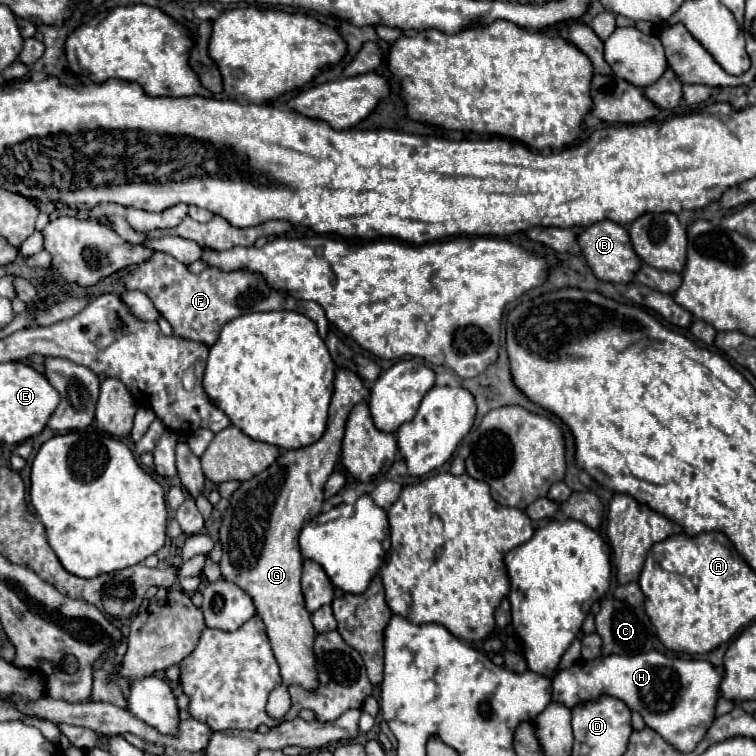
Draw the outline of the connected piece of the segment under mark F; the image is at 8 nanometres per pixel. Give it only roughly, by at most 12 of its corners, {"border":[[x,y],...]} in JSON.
{"border":[[168,253],[120,277],[150,297],[178,337],[212,347],[248,313],[292,309],[324,339],[314,301],[272,289],[260,273],[190,273]]}

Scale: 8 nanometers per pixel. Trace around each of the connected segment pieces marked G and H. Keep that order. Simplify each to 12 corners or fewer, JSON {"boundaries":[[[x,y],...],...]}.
{"boundaries":[[[348,413],[240,483],[222,515],[222,575],[254,599],[284,685],[316,689],[300,529],[322,511]],[[652,649],[554,675],[572,709],[620,697],[676,751],[714,721],[722,675]]]}

